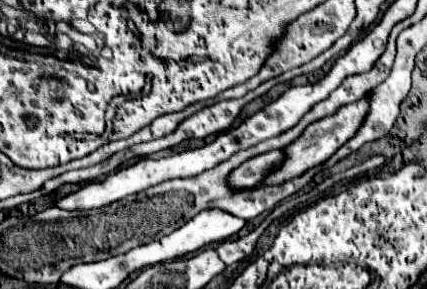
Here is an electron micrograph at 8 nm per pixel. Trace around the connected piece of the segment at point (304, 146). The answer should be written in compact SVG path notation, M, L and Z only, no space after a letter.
M367 93L363 99L351 103L351 105L343 105L337 113L333 113L331 117L325 117L325 119L319 119L315 123L311 123L303 135L299 139L295 139L291 145L285 147L285 161L279 169L275 169L261 185L275 185L275 183L283 183L287 179L293 179L293 177L299 177L303 175L307 169L311 167L317 167L321 163L325 163L343 143L347 143L351 137L355 137L355 133L359 131L359 127L363 125L363 119L367 117L367 107L369 107L369 99L371 99L371 93Z

